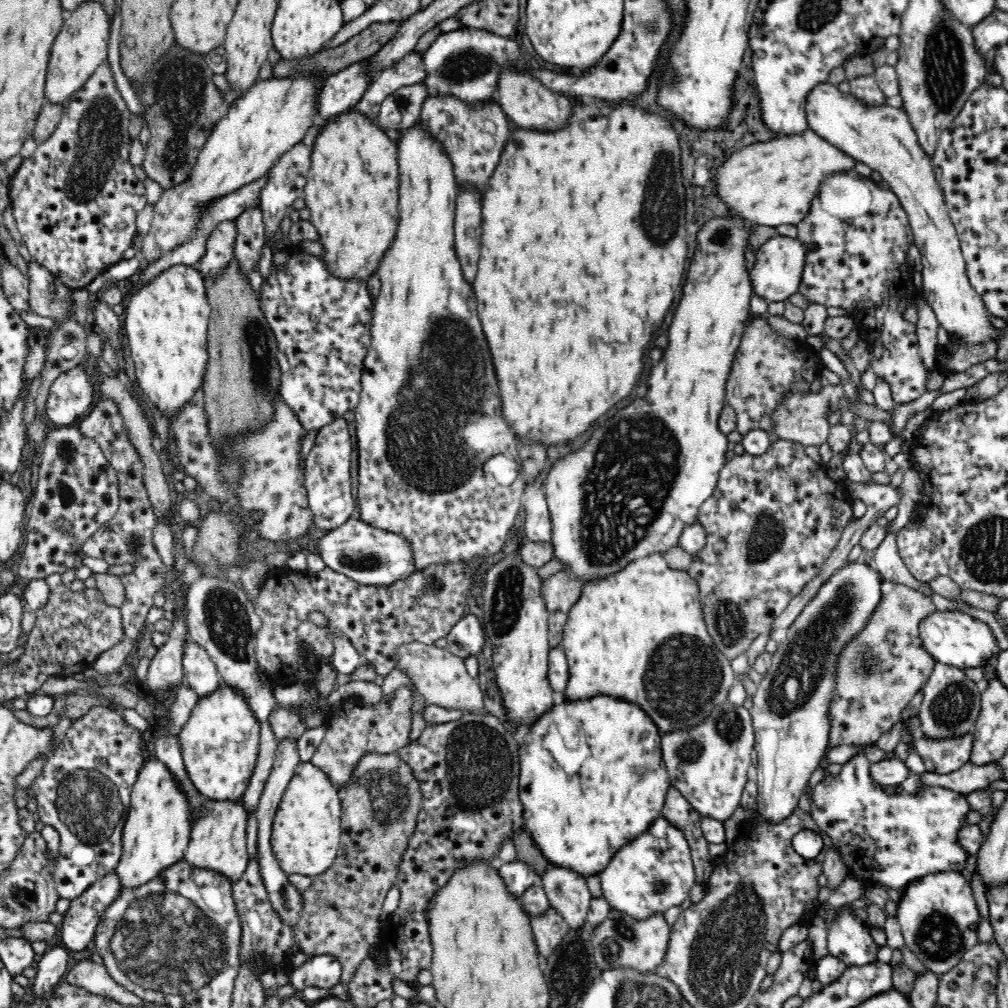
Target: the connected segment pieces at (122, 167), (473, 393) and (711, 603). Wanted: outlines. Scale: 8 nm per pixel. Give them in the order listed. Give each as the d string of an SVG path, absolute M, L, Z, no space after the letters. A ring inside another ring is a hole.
M107 65L100 66L92 76L84 83L83 88L72 95L65 105L64 114L60 122L56 125L55 131L48 138L37 143L32 156L23 159L15 173L12 175L10 184L10 204L13 208L13 215L17 224L17 229L21 234L23 242L28 248L30 260L36 261L42 268L45 268L51 278L60 279L73 290L85 288L97 274L106 271L110 266L123 259L123 254L130 248L132 238L136 233L136 219L138 211L144 208L147 203L145 185L143 181L132 171L132 164L129 161L128 136L128 114L129 110L116 90L116 85Z
M420 118L406 128L400 129L398 134L399 137L395 147L400 175L398 189L399 217L393 239L387 249L384 250L377 266L380 289L373 306L371 343L364 359L360 400L354 410L359 451L357 508L360 509L360 520L366 525L386 533L394 533L400 538L403 537L403 540L409 544L415 572L422 572L428 566L440 566L440 564L465 564L465 566L468 566L472 560L488 558L488 556L496 555L500 552L504 542L508 540L508 534L510 534L521 508L525 480L524 469L521 467L516 480L510 486L500 486L498 489L492 489L486 484L485 474L482 474L482 464L485 464L486 460L490 456L494 456L494 454L508 454L518 464L520 464L521 459L517 450L517 437L512 430L512 426L504 417L504 406L500 394L498 394L500 388L498 388L498 380L496 380L492 354L490 354L490 348L488 348L486 335L484 335L478 314L478 301L476 300L472 283L468 282L463 275L462 267L454 248L455 198L459 189L454 174L454 165L452 165L448 151L442 145L442 141L432 137L432 131L420 121Z
M780 439L775 444L770 445L766 453L761 456L743 453L739 456L731 457L724 464L724 467L718 471L717 483L712 494L708 497L708 500L705 500L700 505L697 519L704 526L707 536L704 546L699 551L696 551L687 571L696 579L699 586L699 599L706 630L712 637L715 648L730 661L734 660L742 652L746 652L750 644L760 634L768 630L771 622L788 606L788 603L818 576L818 572L822 570L824 562L830 558L834 548L838 546L844 528L847 528L848 524L855 519L851 509L853 497L845 489L844 482L830 477L825 466L817 464L810 456L806 456L804 450L805 448L797 442Z

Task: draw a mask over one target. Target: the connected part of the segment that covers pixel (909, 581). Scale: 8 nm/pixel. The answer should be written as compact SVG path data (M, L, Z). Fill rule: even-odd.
M890 532L880 546L876 548L874 562L871 563L874 569L880 571L886 580L892 580L896 585L903 584L911 590L918 591L924 597L932 599L933 590L929 581L922 582L918 580L904 564L901 556L898 554L896 546L896 532Z

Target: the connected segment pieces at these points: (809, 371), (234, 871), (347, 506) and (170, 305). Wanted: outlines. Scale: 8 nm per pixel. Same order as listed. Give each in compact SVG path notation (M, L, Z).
M753 316L744 327L740 346L736 351L731 371L726 381L725 403L733 408L736 414L736 431L745 435L752 430L762 430L767 435L775 432L775 413L785 404L785 399L794 395L807 396L814 380L819 378L825 368L819 352L808 345L806 340L788 339L774 331L766 316Z
M200 794L200 812L191 826L191 839L185 848L184 859L192 866L222 872L231 882L240 880L248 864L248 809L240 799L212 799Z
M343 417L320 428L314 447L306 456L304 469L310 509L314 513L315 526L320 529L328 531L338 529L350 520L350 514L356 508L350 475L351 456L352 438L348 424Z
M170 265L133 289L121 318L138 383L145 397L168 419L192 398L196 388L203 386L209 323L205 279L190 265Z

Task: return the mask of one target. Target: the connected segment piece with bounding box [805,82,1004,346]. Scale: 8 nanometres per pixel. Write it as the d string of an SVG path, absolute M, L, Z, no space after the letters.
M828 82L818 84L808 94L805 109L810 129L879 172L890 185L889 189L898 195L913 232L913 244L921 254L922 291L940 326L965 346L980 346L992 340L999 345L1004 338L1004 328L998 329L990 321L993 314L986 309L982 297L969 281L961 244L936 181L932 159L918 142L905 110L887 103L866 105Z

